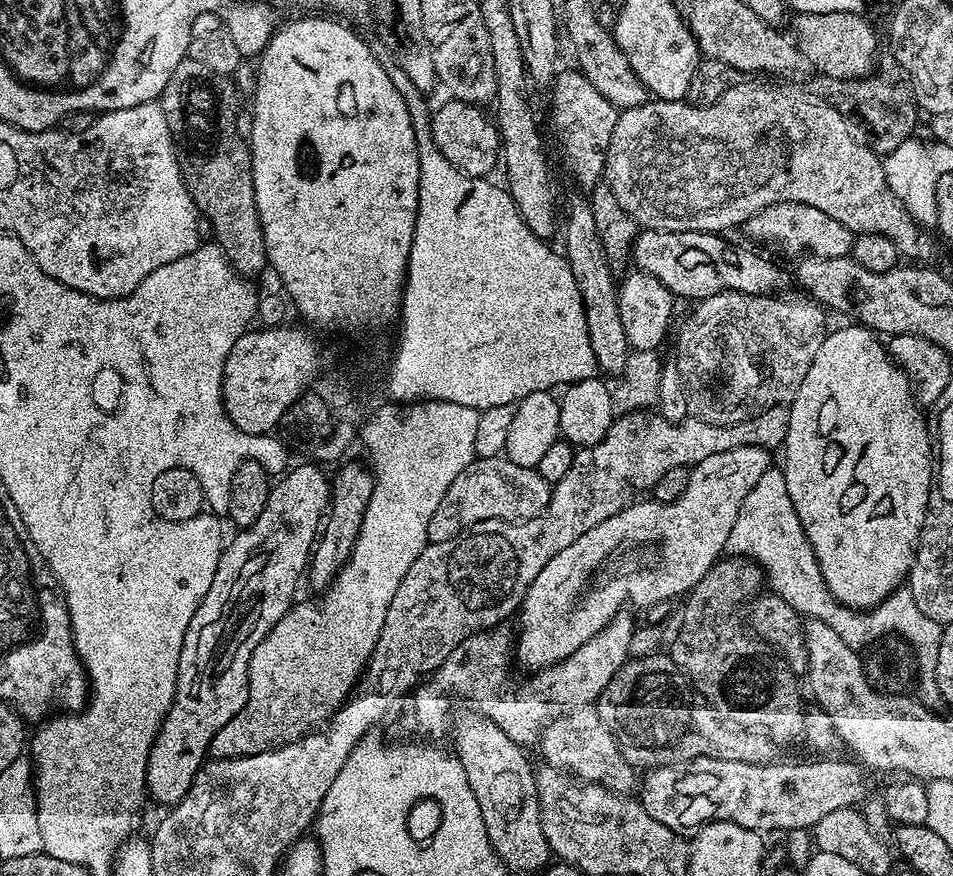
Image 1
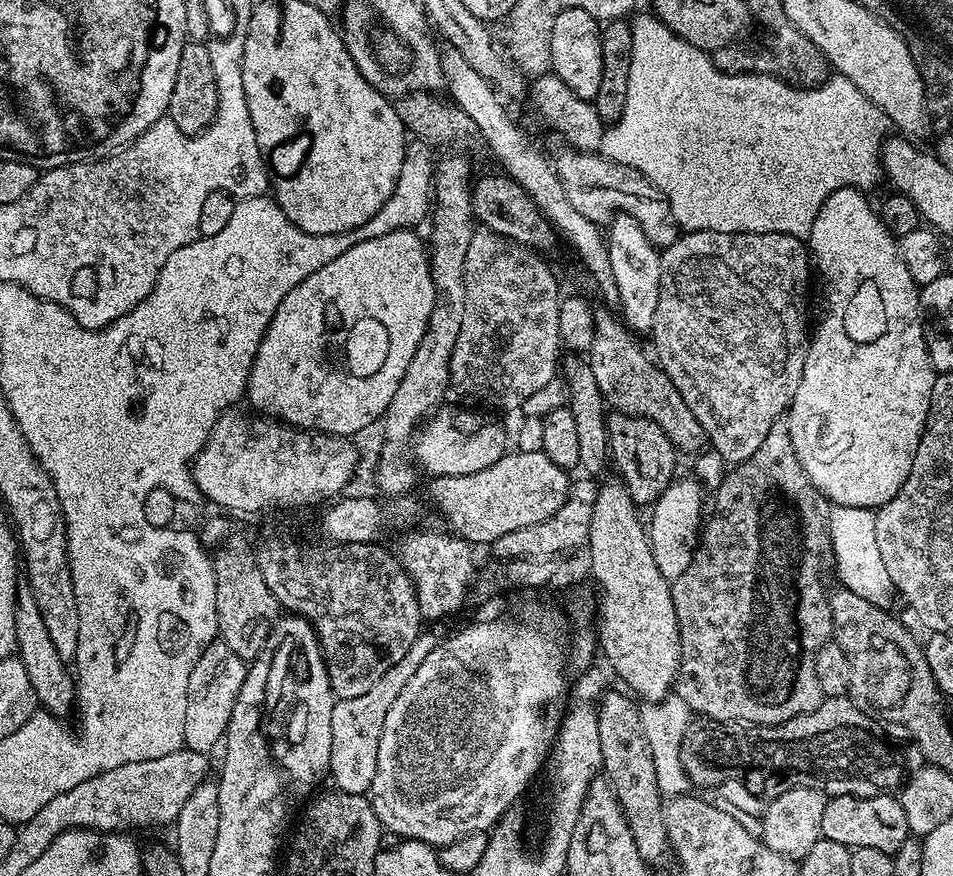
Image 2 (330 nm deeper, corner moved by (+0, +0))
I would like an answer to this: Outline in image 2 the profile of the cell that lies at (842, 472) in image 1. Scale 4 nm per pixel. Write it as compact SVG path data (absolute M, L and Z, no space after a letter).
M858 188L838 189L830 198L824 200L824 205L818 210L812 228L808 231L806 244L810 249L815 271L816 268L820 271L824 292L828 295L828 313L817 328L815 325L802 370L802 382L798 382L798 390L794 394L792 405L788 407L786 419L790 426L790 438L794 438L794 454L798 454L798 462L802 462L802 470L806 470L812 485L823 496L827 496L833 505L841 504L875 510L886 502L890 502L890 498L894 498L894 494L902 490L910 474L910 466L914 466L914 454L918 450L918 442L924 433L924 423L930 410L932 387L937 373L928 357L926 321L920 306L920 288L914 282L914 278L910 278L910 270L906 270L906 262L902 262L897 237L892 236L890 230L886 230L886 226L880 220L879 211L875 207L871 208L864 196L867 195Z

